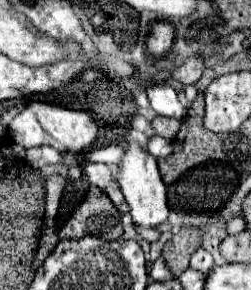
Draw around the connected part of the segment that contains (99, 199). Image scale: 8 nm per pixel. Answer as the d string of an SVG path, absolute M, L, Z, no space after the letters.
M90 186L84 200L74 208L72 216L58 230L60 238L82 238L86 234L102 240L122 238L120 212L114 208L110 198L96 186Z

